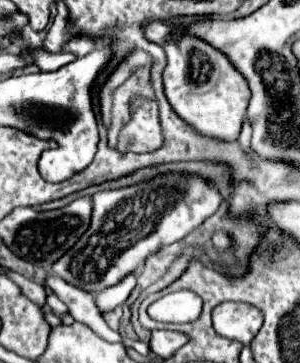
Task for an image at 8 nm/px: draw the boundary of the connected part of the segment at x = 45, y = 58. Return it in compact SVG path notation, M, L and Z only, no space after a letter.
M25 46L25 50L31 52L33 56L33 62L43 70L43 72L51 72L51 70L59 70L61 66L73 62L77 56L75 54L67 54L67 52L59 52L59 54L49 54L49 52L43 52L39 48L31 48L31 46Z

